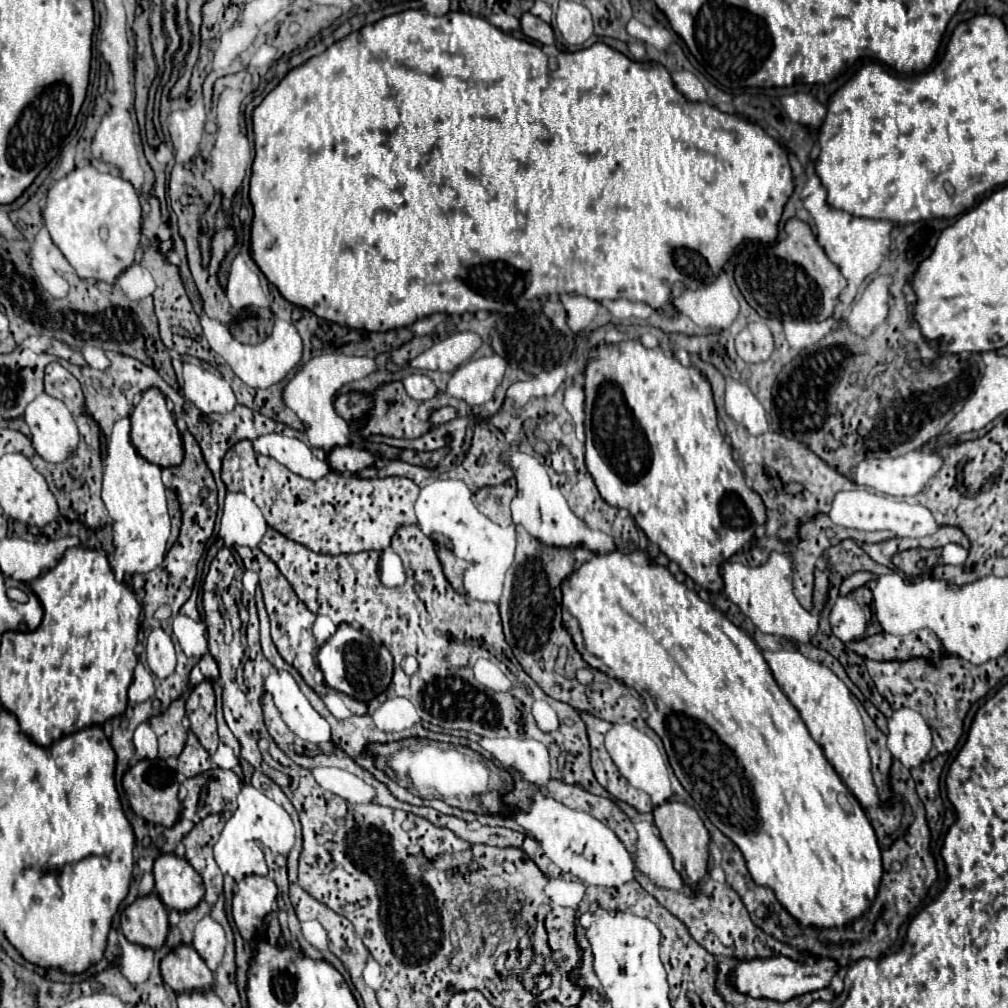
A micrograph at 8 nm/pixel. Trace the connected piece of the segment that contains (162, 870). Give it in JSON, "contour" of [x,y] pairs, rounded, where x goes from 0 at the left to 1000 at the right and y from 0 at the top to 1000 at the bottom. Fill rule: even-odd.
{"contour":[[[159,848],[153,856],[155,888],[167,902],[179,906],[192,902],[202,890],[200,870],[192,860],[175,848]]]}

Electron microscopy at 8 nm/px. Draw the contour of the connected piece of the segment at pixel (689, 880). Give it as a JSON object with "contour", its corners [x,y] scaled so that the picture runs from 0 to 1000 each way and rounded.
{"contour":[[[663,795],[649,803],[649,816],[655,824],[655,830],[661,838],[661,842],[667,848],[669,862],[675,866],[679,878],[685,882],[692,882],[692,874],[696,874],[696,870],[700,870],[702,854],[704,854],[704,840],[702,840],[704,828],[702,828],[702,822],[698,820],[696,813],[685,799],[675,797],[675,795]]]}

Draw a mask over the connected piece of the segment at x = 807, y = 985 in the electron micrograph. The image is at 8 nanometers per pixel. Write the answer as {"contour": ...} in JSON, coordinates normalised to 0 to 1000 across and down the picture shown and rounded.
{"contour":[[[782,949],[732,953],[732,957],[724,963],[724,977],[728,977],[728,981],[732,981],[732,985],[738,985],[744,989],[782,993],[788,987],[798,987],[798,985],[821,979],[823,971],[831,965],[831,961],[833,959],[825,951],[810,951],[804,955],[792,955],[792,953],[782,951]]]}

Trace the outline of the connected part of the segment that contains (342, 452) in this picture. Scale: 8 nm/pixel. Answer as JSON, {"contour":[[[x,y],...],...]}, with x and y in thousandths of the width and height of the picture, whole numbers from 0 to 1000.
{"contour":[[[341,441],[341,443],[333,443],[327,447],[325,451],[327,463],[335,469],[357,469],[363,463],[369,463],[373,459],[373,451],[367,449],[365,445],[357,445],[357,443],[349,443],[349,441]]]}

